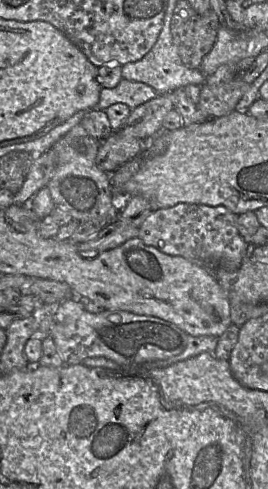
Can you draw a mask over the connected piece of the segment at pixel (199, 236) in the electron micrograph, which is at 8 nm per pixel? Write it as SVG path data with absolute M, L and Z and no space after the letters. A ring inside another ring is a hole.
M179 203L153 211L141 224L138 237L146 245L182 256L211 272L217 268L236 270L252 248L240 234L236 219L237 215L224 206Z

